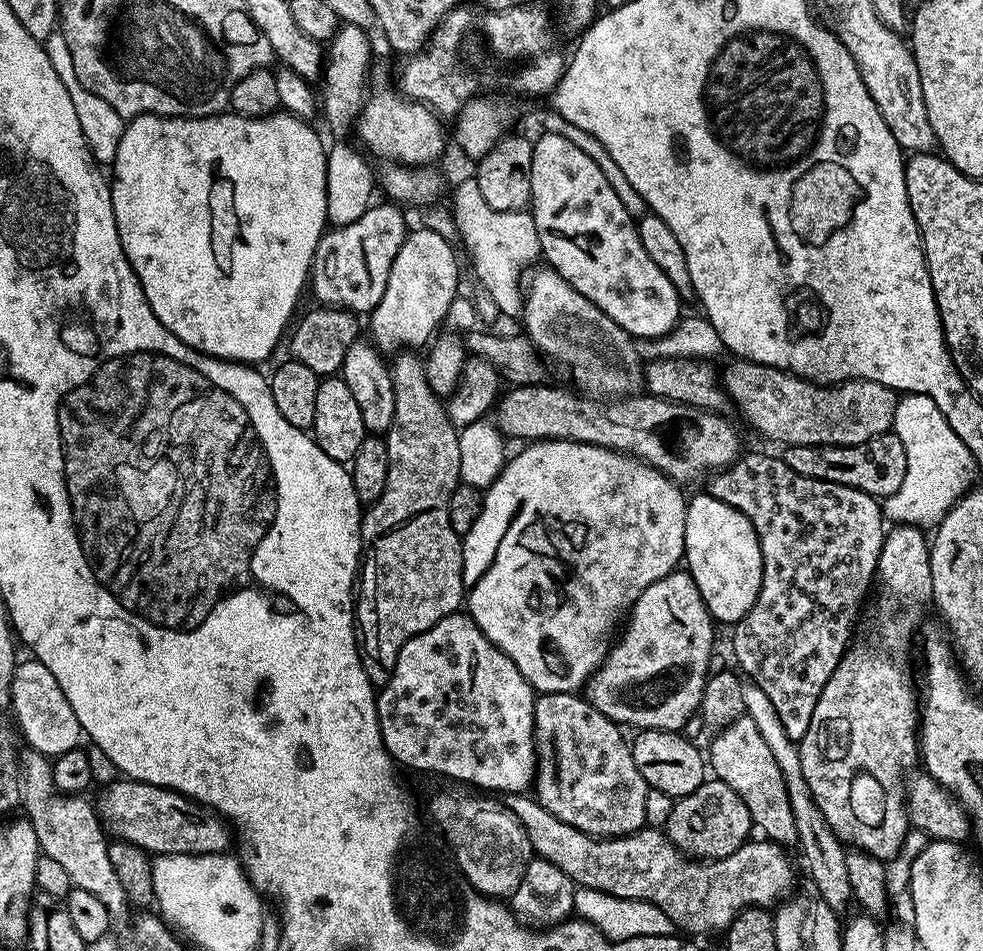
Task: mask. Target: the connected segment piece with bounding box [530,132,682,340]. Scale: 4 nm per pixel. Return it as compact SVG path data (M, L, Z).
M544 132L540 134L540 137L535 137L532 146L532 161L530 162L530 194L532 195L530 211L538 230L540 251L547 267L555 270L566 282L570 282L570 286L574 286L574 290L578 290L578 294L590 298L590 302L594 302L594 306L598 306L598 310L602 310L602 314L606 314L614 322L618 322L618 326L622 326L622 330L629 332L633 338L656 340L659 336L664 336L680 320L682 301L678 290L674 290L674 282L670 282L670 278L666 278L666 274L662 274L662 270L658 270L658 265L652 261L650 254L646 254L646 249L642 247L642 242L636 233L634 216L632 220L631 214L624 209L624 204L620 201L615 186L608 181L608 174L605 169L598 166L598 162L594 162L594 158L590 158L590 154L586 154L586 150L578 150L578 146L574 146L574 142L570 142L570 138L559 136L553 132Z

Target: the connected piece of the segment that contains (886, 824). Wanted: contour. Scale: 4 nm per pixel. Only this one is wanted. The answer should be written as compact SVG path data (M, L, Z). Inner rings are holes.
M915 524L889 527L884 534L882 554L878 554L876 576L880 580L881 596L880 609L876 612L876 637L872 644L860 644L857 648L855 645L845 652L834 674L830 674L830 682L826 682L818 698L818 706L814 706L810 730L798 741L798 747L802 774L810 786L810 794L836 837L853 849L869 852L876 859L887 862L900 853L910 829L906 777L915 764L917 767L920 751L918 688L912 685L911 674L900 663L907 658L908 647L912 644L916 611L932 604L930 540L925 529Z

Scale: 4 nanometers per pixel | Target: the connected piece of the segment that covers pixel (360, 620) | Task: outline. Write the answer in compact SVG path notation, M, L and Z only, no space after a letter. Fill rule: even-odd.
M400 350L391 357L390 371L392 374L392 385L394 386L394 422L389 426L386 439L388 442L388 453L390 454L390 466L386 470L386 488L382 494L367 505L360 521L360 539L362 541L362 567L358 572L358 595L354 600L354 627L358 637L358 647L360 650L360 661L366 670L366 674L372 679L373 685L383 686L388 683L392 676L394 666L398 662L398 654L402 646L410 638L430 630L442 618L446 618L451 612L461 611L464 604L464 545L461 536L456 533L454 526L450 526L450 514L448 513L448 503L450 494L454 494L456 485L461 483L460 459L458 458L458 438L460 433L456 425L450 422L446 404L440 396L431 389L430 382L427 381L427 370L425 361L412 350Z

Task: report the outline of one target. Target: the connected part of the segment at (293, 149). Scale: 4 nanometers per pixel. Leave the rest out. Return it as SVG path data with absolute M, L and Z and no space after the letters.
M231 110L220 112L217 116L133 116L125 123L122 142L118 142L116 162L111 165L110 168L112 205L114 206L114 222L118 226L118 238L122 242L122 250L134 270L136 281L142 286L142 290L146 294L146 302L150 302L150 306L154 310L158 322L162 322L162 326L166 326L166 330L174 333L179 340L186 342L186 346L190 346L199 352L205 352L207 356L218 356L220 360L234 360L255 365L257 362L260 362L256 360L266 359L267 356L275 350L276 343L280 340L280 335L282 335L281 340L285 335L286 329L293 319L292 311L295 310L296 303L300 300L300 291L302 291L303 288L305 291L306 285L309 283L310 273L312 271L312 259L316 253L316 247L318 246L320 237L324 235L326 225L328 224L328 215L326 214L326 162L328 161L328 154L326 144L320 141L319 134L311 128L312 126L309 121L301 120L300 117L292 116L289 112L283 110L277 110L273 112L271 116L240 116Z

